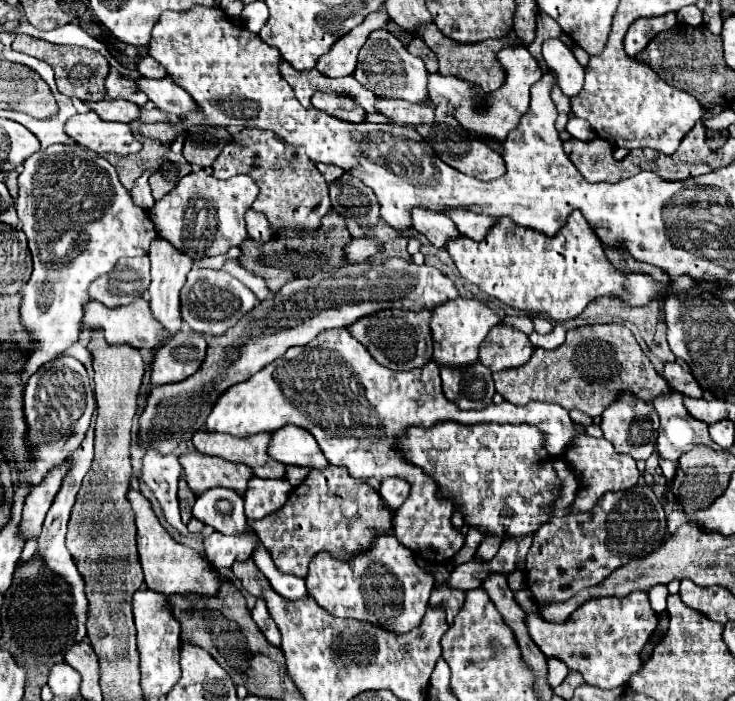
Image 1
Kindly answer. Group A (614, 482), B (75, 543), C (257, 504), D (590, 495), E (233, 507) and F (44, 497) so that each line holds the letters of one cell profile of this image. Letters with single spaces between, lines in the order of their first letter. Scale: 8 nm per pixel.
A D
B
C
E
F

